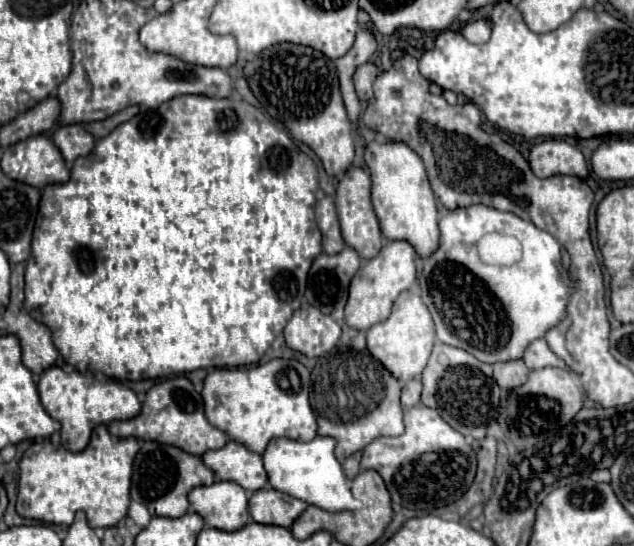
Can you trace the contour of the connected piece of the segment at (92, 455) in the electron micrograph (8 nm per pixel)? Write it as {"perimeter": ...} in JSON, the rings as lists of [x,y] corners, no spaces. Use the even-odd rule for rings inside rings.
{"perimeter":[[[105,424],[93,430],[89,444],[91,448],[87,446],[83,452],[73,454],[49,440],[33,442],[19,462],[17,514],[45,524],[71,526],[75,512],[83,510],[91,528],[117,526],[131,504],[131,472],[139,444],[135,438],[113,440]]]}

